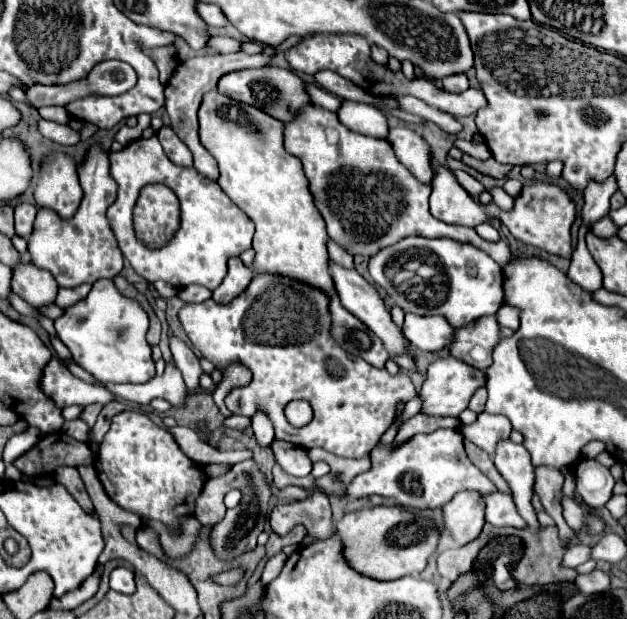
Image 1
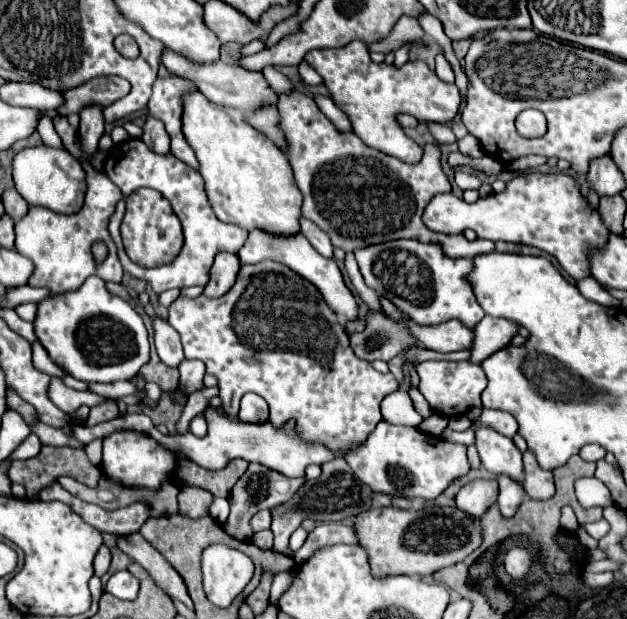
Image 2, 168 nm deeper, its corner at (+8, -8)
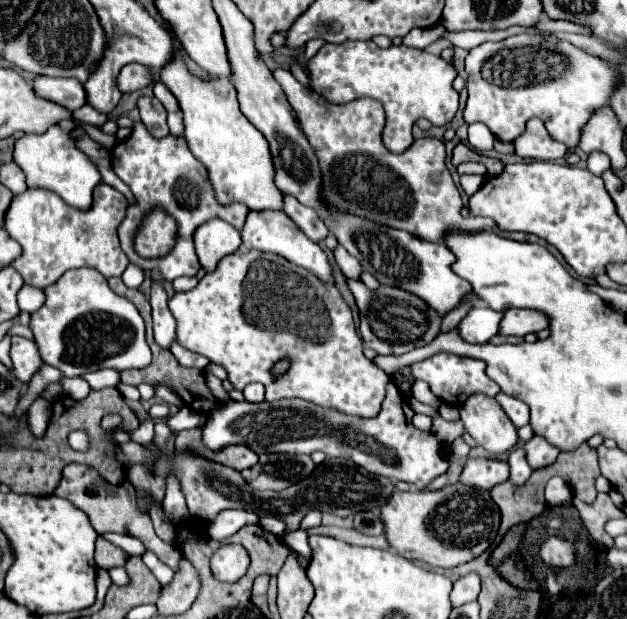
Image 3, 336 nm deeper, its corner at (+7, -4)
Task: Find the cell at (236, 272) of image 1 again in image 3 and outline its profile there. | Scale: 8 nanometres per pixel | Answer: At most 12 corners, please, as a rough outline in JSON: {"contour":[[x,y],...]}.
{"contour":[[219,218],[195,232],[207,274],[237,252],[239,232]]}

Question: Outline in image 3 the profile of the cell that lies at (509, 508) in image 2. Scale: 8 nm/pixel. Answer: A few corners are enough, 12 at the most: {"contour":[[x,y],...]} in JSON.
{"contour":[[525,450],[509,454],[509,480],[513,486],[525,484],[533,470],[525,460]]}

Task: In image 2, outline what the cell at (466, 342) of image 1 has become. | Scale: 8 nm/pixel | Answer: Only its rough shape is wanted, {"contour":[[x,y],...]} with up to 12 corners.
{"contour":[[486,316],[474,328],[470,360],[508,346],[518,322]]}

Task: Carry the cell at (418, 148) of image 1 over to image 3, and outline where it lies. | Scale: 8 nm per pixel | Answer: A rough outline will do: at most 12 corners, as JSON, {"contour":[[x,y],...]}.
{"contour":[[323,44],[313,90],[331,104],[379,100],[383,144],[413,143],[417,118],[459,106],[455,68],[417,48]]}

